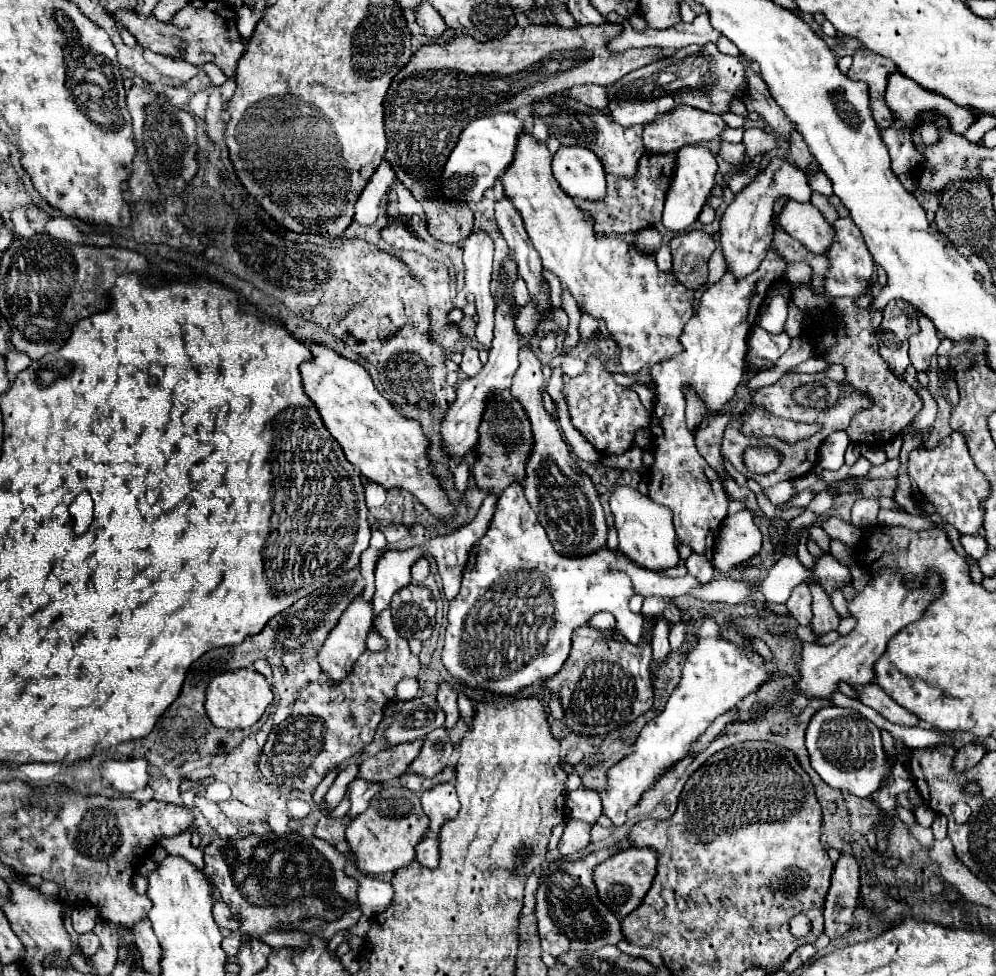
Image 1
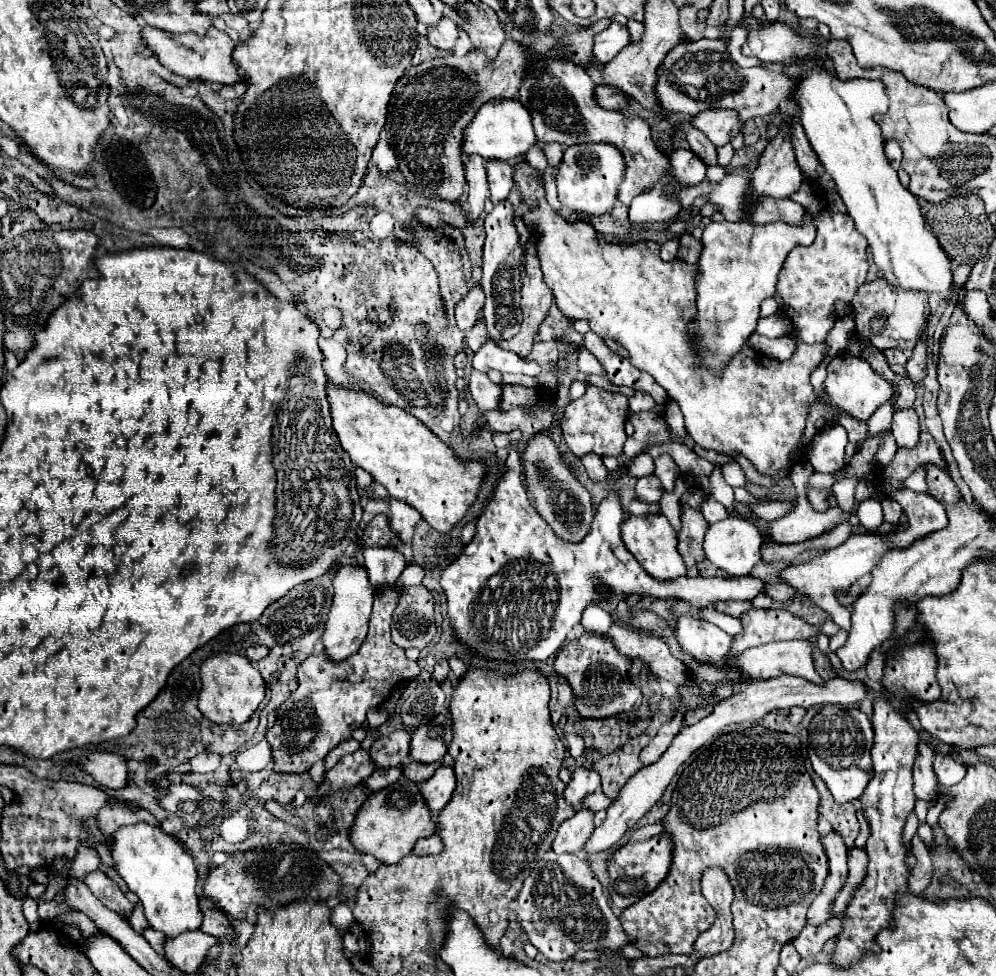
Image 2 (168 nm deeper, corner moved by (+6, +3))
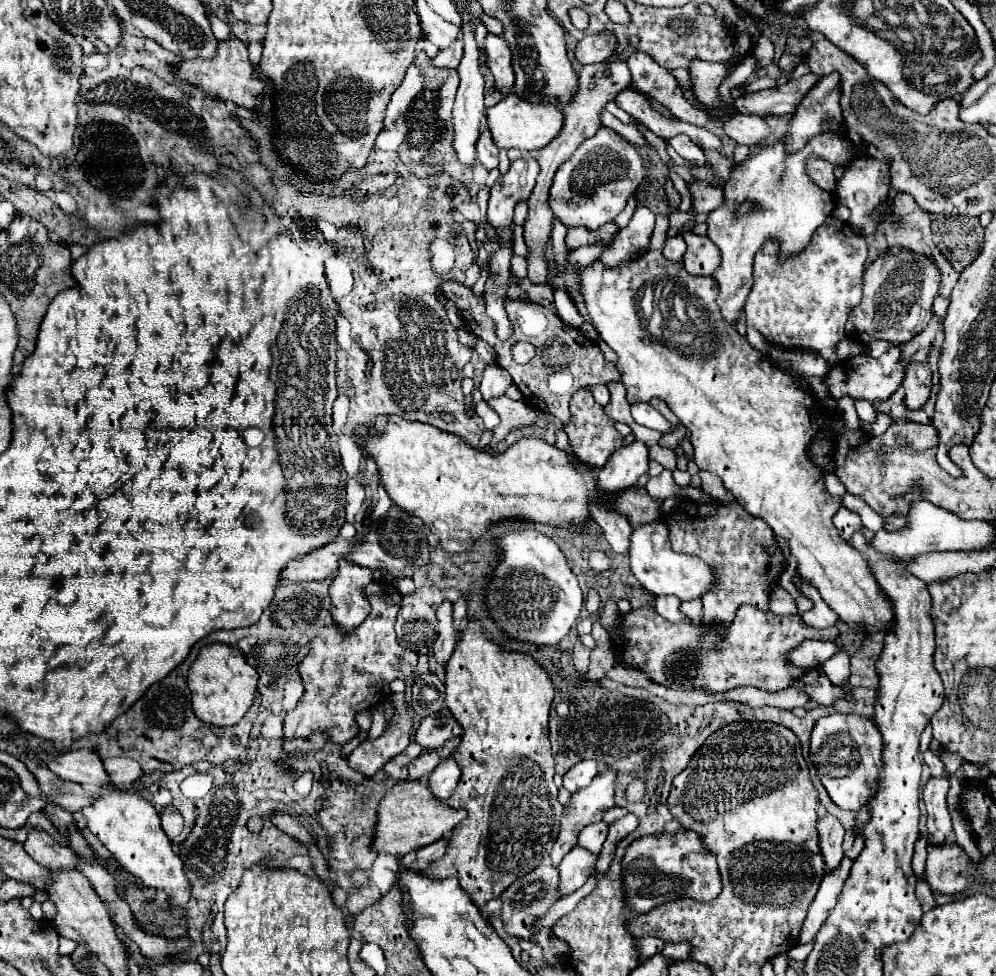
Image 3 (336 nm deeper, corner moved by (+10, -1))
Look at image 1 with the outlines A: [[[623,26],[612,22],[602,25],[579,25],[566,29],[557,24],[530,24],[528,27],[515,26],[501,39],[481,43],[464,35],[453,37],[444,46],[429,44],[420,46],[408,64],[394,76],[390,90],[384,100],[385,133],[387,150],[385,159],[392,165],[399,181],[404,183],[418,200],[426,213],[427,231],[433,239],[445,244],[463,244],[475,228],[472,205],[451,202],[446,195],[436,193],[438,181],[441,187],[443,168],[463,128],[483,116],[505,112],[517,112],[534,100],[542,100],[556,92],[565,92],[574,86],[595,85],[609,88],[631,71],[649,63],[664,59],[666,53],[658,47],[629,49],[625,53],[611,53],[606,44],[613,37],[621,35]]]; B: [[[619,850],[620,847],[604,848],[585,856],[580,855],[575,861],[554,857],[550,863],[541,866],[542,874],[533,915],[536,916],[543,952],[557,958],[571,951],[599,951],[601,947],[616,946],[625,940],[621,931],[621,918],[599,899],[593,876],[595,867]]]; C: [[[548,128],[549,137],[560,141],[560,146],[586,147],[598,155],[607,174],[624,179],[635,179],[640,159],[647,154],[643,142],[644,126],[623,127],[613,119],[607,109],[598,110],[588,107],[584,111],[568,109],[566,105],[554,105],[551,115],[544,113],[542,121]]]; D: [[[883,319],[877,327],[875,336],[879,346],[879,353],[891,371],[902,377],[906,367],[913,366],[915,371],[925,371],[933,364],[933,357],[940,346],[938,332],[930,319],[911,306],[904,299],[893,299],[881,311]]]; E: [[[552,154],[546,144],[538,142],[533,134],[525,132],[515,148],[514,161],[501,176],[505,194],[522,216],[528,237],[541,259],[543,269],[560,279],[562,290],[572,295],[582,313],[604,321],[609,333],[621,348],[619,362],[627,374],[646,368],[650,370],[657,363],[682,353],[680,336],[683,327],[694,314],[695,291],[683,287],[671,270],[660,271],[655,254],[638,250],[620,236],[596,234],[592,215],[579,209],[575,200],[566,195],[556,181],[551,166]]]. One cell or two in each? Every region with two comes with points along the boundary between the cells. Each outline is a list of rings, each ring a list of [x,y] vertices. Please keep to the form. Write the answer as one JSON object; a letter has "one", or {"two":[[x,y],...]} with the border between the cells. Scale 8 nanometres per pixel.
{"A":"one","B":"one","C":"one","D":{"two":[[919,312],[917,315],[918,331],[908,340],[908,357],[911,365]]},"E":"one"}

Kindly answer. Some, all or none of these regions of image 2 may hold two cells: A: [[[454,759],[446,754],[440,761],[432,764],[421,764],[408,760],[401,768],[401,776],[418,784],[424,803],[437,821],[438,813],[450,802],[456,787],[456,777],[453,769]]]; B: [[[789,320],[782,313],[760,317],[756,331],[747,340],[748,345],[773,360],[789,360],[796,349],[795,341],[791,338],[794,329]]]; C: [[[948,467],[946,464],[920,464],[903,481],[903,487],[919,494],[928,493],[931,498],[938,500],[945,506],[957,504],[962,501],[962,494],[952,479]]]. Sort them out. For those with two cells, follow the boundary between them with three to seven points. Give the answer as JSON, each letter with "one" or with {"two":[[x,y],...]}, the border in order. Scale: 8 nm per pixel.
{"A":{"two":[[452,767],[441,765],[419,785]]},"B":{"two":[[755,331],[766,337],[790,335]]},"C":{"two":[[924,463],[923,469],[925,471],[927,492]]}}

